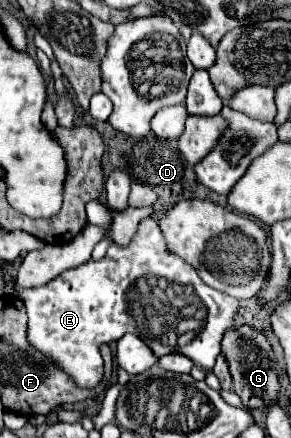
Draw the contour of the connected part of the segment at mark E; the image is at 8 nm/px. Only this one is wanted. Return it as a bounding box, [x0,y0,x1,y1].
[19,218,237,388]

